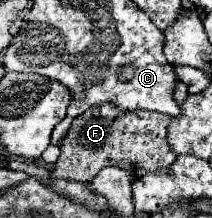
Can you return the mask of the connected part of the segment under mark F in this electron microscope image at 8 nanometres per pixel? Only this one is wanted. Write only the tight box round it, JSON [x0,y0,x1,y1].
[51,103,175,183]

